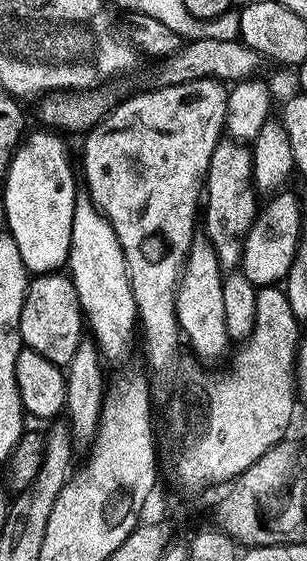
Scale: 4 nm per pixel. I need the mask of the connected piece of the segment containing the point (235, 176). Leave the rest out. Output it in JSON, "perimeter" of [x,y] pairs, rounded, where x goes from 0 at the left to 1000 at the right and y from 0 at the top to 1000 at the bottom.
{"perimeter":[[[743,244],[720,246],[684,280],[661,346],[661,417],[687,433],[720,478],[779,478],[795,458],[795,424],[814,415],[840,374],[840,342],[821,314],[818,260]]]}

